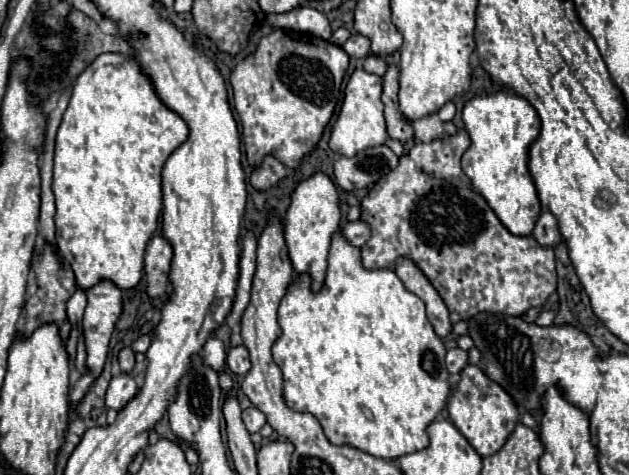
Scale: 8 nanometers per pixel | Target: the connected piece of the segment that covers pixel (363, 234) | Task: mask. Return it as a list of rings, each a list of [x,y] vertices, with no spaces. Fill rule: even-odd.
[[[364,220],[348,222],[348,224],[342,228],[342,234],[344,234],[354,246],[360,248],[360,246],[370,238],[370,226],[368,226],[368,222],[364,222]]]

